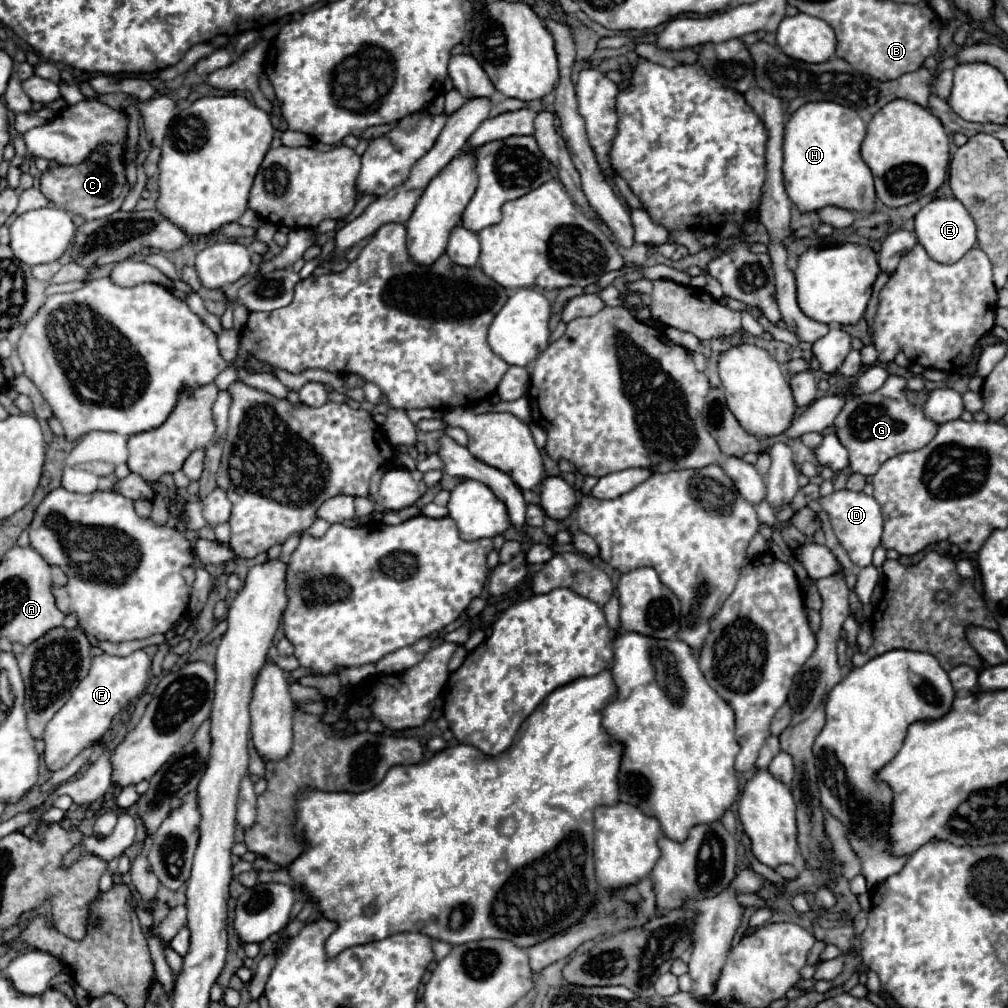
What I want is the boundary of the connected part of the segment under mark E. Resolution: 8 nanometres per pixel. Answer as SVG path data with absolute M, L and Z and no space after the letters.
M937 198L923 206L915 216L915 234L927 254L941 264L953 264L961 260L977 244L977 228L971 214L955 198Z

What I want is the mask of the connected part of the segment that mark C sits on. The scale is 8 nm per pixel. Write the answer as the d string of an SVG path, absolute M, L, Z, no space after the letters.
M105 146L95 150L83 164L79 166L57 166L43 174L41 178L41 192L59 208L75 212L79 216L89 218L93 210L103 208L103 214L113 214L119 210L119 200L125 200L129 194L129 184L123 174L121 162L121 146Z

